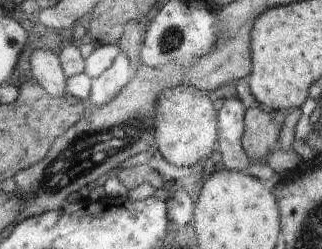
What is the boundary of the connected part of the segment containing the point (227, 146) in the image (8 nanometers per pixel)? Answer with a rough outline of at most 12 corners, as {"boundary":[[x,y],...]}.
{"boundary":[[221,100],[218,143],[224,169],[253,163],[241,147],[243,103]]}

